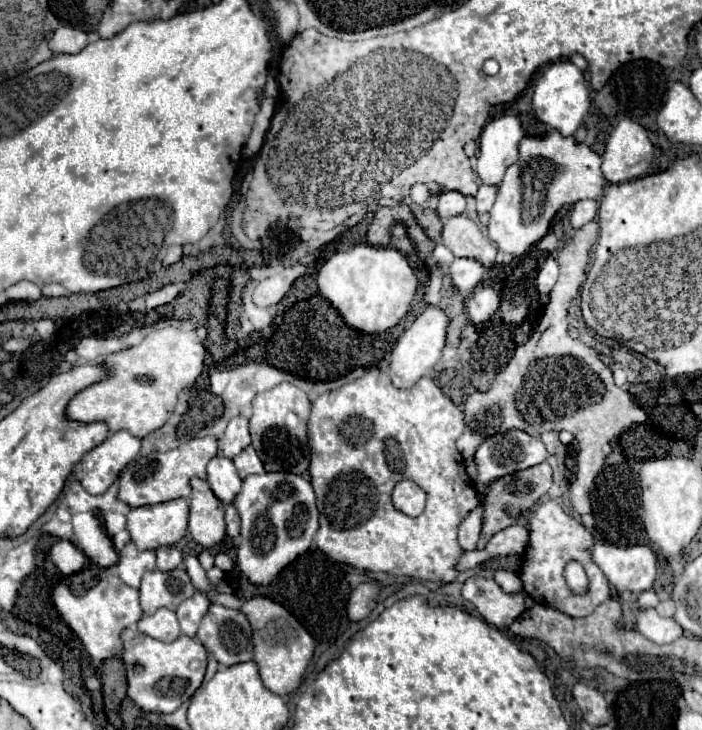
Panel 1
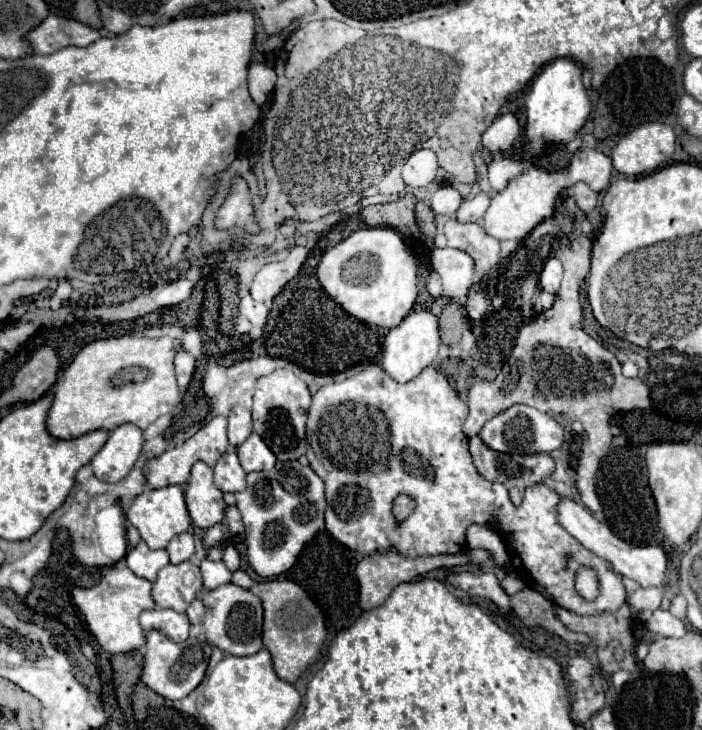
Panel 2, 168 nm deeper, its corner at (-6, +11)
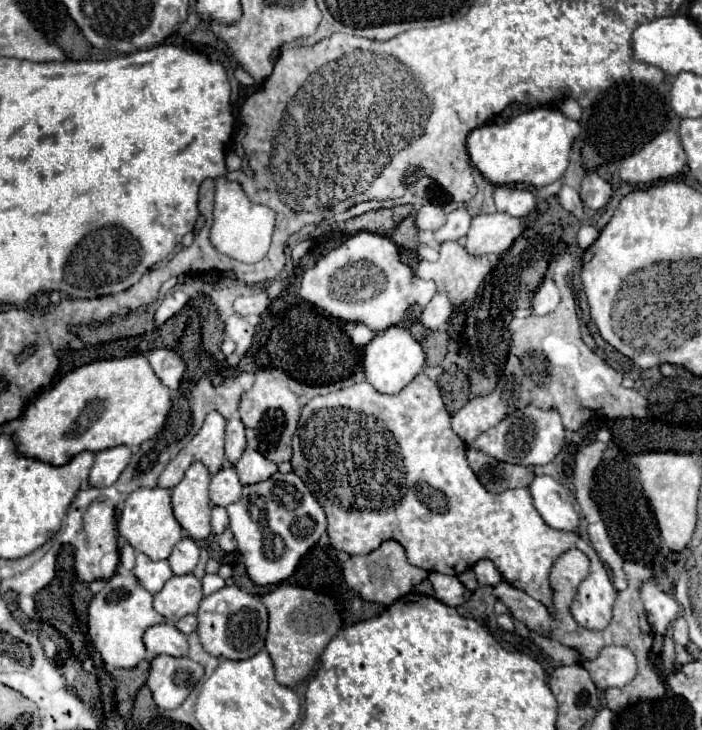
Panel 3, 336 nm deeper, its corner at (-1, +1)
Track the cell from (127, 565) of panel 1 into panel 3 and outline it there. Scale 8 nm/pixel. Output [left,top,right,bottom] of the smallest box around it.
[133,554,173,592]

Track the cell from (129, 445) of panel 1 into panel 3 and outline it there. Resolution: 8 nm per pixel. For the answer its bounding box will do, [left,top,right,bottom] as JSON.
[89,446,131,488]

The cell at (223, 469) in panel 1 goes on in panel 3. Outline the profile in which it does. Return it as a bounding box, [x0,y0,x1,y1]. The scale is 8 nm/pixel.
[209,464,241,506]

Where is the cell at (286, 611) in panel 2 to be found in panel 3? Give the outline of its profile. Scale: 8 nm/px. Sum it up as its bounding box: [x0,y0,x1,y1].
[261,584,341,688]

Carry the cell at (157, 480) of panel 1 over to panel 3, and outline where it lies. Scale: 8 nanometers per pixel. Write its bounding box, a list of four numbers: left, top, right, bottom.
[159,412,225,488]

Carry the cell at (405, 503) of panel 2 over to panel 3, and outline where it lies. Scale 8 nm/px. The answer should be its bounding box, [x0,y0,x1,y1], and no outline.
[343,542,427,604]

